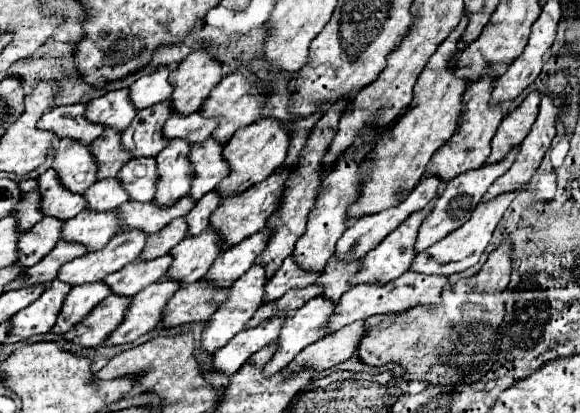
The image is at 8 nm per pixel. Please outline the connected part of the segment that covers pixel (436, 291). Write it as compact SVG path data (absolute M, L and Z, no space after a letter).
M406 272L400 278L396 278L394 282L386 284L386 286L354 286L348 292L342 294L342 298L336 304L334 314L330 316L330 320L326 322L326 334L332 334L340 328L344 328L346 324L358 322L358 320L366 320L370 316L376 314L402 314L418 304L438 304L440 302L440 292L444 290L444 286L448 284L446 276L426 276L426 274L418 274L418 272Z

